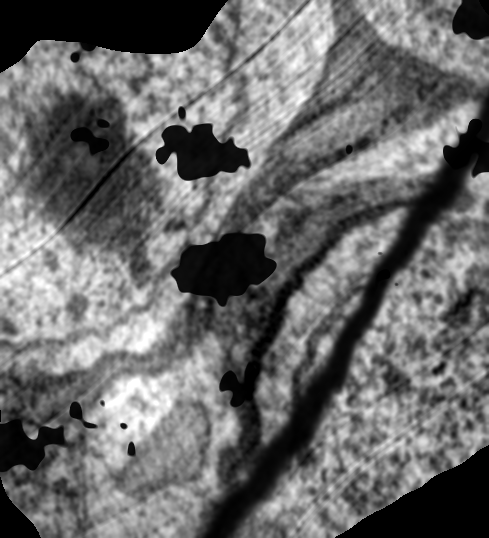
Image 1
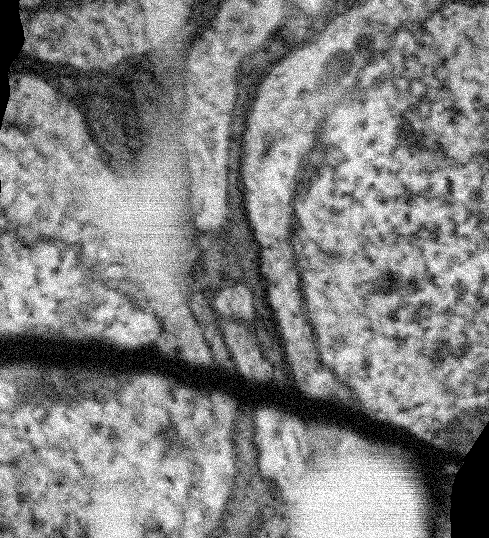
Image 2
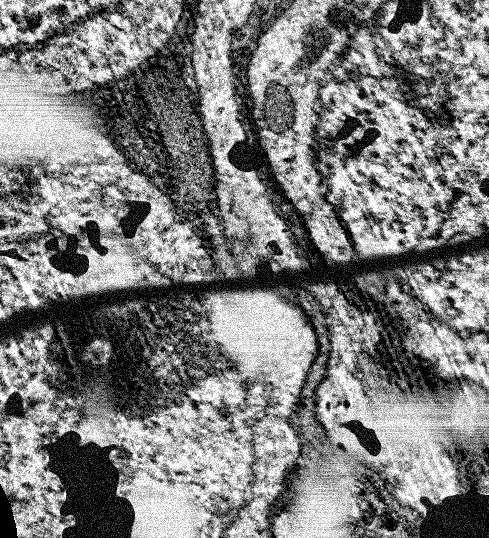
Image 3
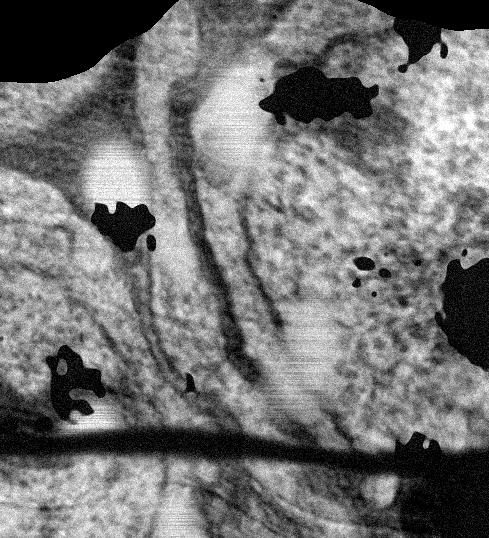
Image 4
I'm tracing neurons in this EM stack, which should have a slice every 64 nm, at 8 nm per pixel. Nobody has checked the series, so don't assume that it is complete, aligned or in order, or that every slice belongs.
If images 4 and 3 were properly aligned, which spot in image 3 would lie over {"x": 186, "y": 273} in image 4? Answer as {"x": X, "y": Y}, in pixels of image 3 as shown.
{"x": 262, "y": 211}

